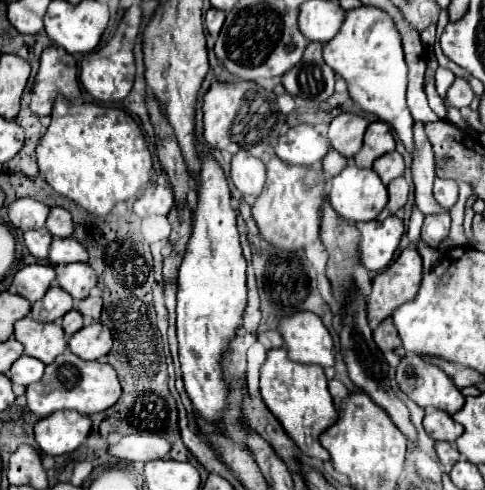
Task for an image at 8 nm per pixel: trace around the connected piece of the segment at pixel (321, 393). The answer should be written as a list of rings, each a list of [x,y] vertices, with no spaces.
[[[285,348],[269,350],[261,366],[261,396],[285,432],[293,438],[299,450],[317,460],[329,460],[329,452],[319,444],[319,434],[337,422],[337,410],[327,390],[327,378],[319,366],[303,366],[289,360]]]

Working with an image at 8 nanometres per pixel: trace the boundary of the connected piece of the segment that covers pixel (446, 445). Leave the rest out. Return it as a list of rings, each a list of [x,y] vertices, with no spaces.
[[[435,442],[435,450],[437,450],[437,456],[439,456],[441,464],[445,466],[445,470],[451,470],[453,464],[459,462],[459,458],[461,458],[459,450],[451,442]]]

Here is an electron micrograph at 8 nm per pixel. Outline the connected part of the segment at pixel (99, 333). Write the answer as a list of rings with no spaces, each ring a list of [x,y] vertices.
[[[91,324],[69,338],[69,350],[83,360],[99,360],[111,350],[113,338],[107,326]]]

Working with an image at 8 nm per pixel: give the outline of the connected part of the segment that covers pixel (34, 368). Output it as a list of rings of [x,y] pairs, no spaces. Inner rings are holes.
[[[21,356],[13,366],[11,370],[7,372],[9,380],[13,384],[21,384],[21,386],[29,386],[33,382],[39,382],[43,378],[43,370],[45,370],[45,364],[39,362],[37,358],[29,358],[29,356]]]

